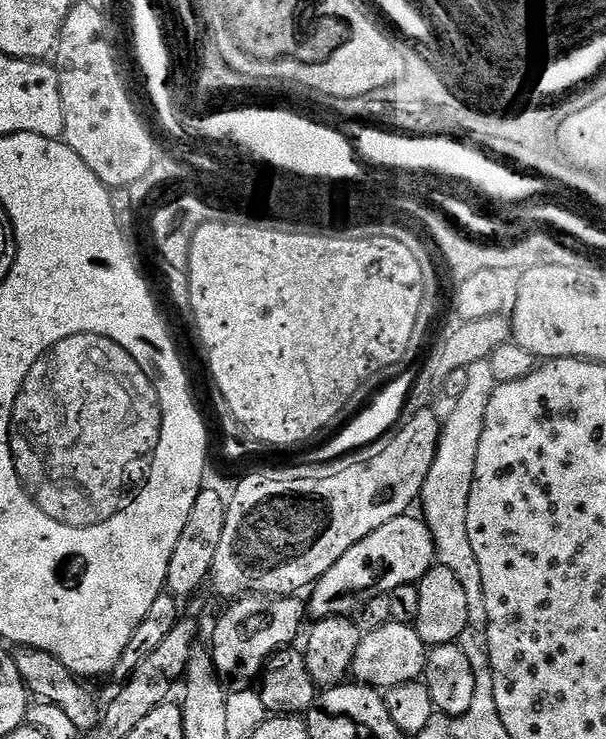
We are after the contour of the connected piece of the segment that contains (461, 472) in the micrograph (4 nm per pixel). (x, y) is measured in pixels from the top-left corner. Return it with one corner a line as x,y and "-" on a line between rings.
481,362
472,365
468,373
466,390
462,390
460,396
455,397
456,409
452,417
443,421
440,429
440,441
438,450
434,454
434,464
430,466
430,474
426,474
426,482
420,491
419,507
424,507
422,519
427,524
430,534
434,538
436,558
439,564
454,570
458,582
462,582
462,590
466,590
466,614
468,626
473,632
481,634
488,631
488,619
486,618
486,594
482,594
482,569
478,566
478,558
474,555
474,549
470,547
470,534
466,530
466,510
470,502
470,490
474,482
474,466
478,458
478,442
482,442
482,430
486,418
486,406
492,393
494,381
489,375
487,363

